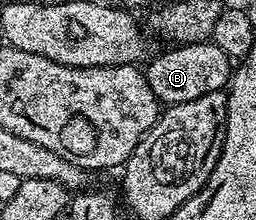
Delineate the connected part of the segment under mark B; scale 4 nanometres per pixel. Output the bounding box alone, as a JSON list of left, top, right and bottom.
[146,41,234,105]

